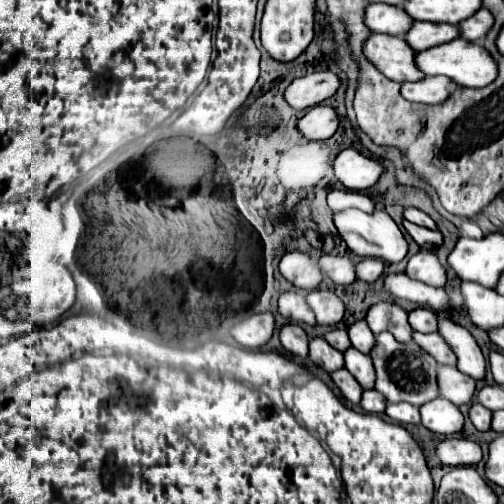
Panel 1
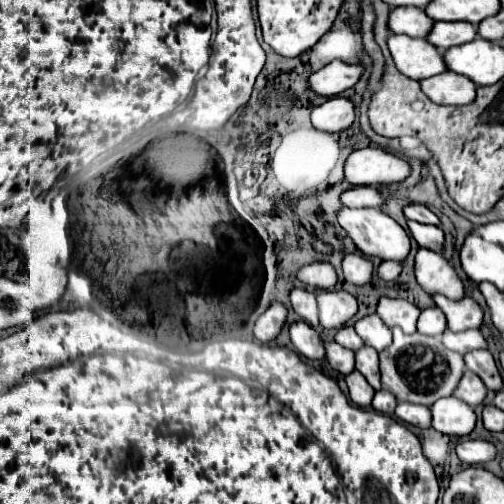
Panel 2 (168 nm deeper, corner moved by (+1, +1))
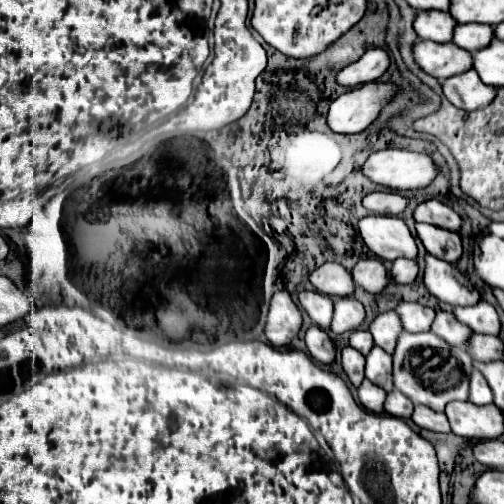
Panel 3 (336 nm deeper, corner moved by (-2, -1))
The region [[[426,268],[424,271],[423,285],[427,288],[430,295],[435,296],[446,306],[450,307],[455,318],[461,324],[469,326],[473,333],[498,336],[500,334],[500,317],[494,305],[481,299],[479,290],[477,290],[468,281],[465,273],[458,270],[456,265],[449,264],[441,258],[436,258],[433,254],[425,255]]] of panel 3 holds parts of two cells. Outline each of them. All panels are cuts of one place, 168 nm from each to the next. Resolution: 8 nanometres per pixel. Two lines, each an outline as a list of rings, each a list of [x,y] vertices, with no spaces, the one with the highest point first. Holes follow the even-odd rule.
[[[427,253],[425,257],[423,285],[430,295],[450,308],[475,306],[479,302],[479,290],[472,286],[465,273],[458,270],[456,265],[436,258],[433,254]]]
[[[480,299],[475,306],[451,308],[455,318],[461,324],[469,326],[473,333],[498,336],[500,334],[500,317],[494,305]]]

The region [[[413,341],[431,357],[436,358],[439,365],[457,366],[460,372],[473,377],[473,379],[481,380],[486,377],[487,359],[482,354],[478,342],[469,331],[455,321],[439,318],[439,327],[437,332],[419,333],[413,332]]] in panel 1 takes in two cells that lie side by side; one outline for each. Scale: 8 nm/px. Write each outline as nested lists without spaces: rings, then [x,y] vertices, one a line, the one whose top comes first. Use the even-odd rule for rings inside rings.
[[[439,318],[437,332],[446,340],[457,357],[460,372],[481,380],[486,377],[487,359],[482,354],[478,342],[469,331],[455,321]]]
[[[413,332],[413,341],[431,357],[436,358],[439,365],[457,366],[457,357],[449,347],[440,332],[419,333]]]

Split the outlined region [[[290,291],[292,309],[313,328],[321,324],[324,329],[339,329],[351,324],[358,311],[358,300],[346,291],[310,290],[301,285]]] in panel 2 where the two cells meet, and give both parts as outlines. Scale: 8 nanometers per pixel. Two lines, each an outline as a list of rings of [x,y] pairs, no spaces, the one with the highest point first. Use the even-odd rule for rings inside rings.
[[[297,286],[290,290],[289,300],[292,309],[295,310],[302,321],[307,322],[313,328],[319,328],[318,305],[315,290],[306,286]]]
[[[315,290],[319,324],[324,329],[339,329],[351,324],[358,311],[358,300],[349,292]]]

